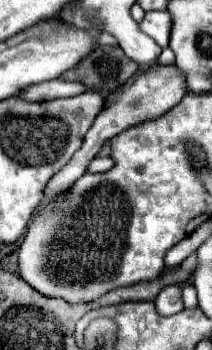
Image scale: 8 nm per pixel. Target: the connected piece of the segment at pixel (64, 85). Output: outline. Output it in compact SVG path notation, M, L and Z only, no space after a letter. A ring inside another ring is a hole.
M51 79L51 81L37 83L37 85L29 85L17 97L25 99L25 101L51 101L51 99L59 99L59 97L73 97L83 91L85 91L85 85L69 83L63 79Z

